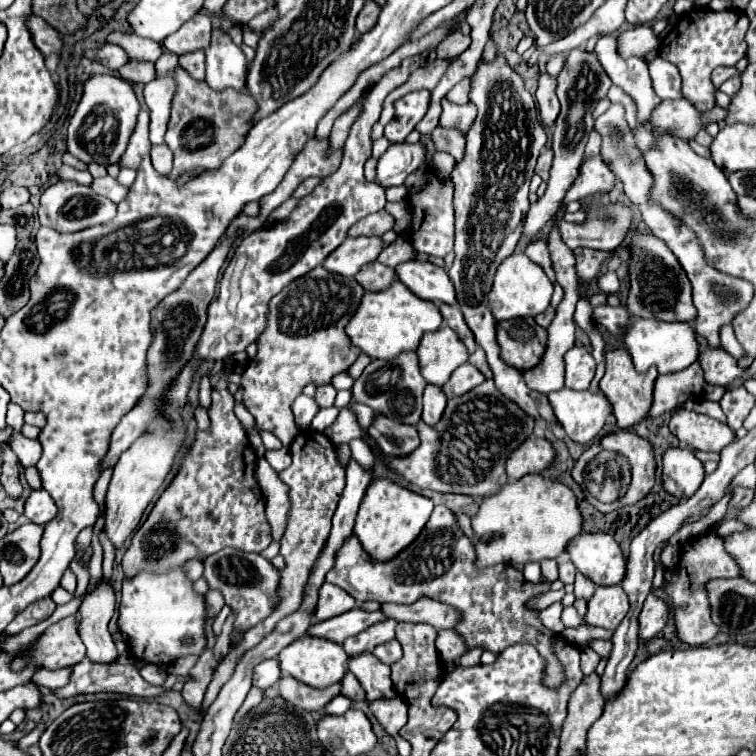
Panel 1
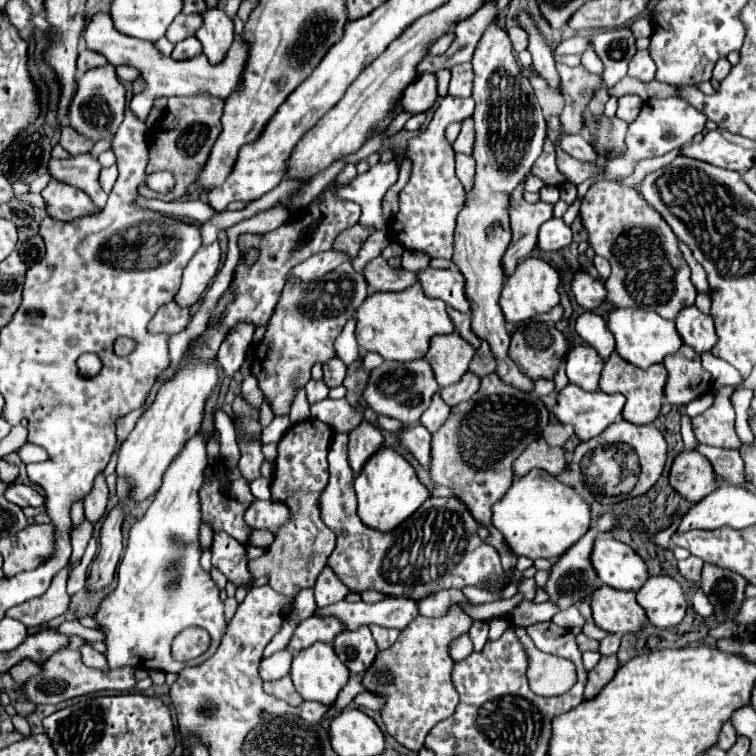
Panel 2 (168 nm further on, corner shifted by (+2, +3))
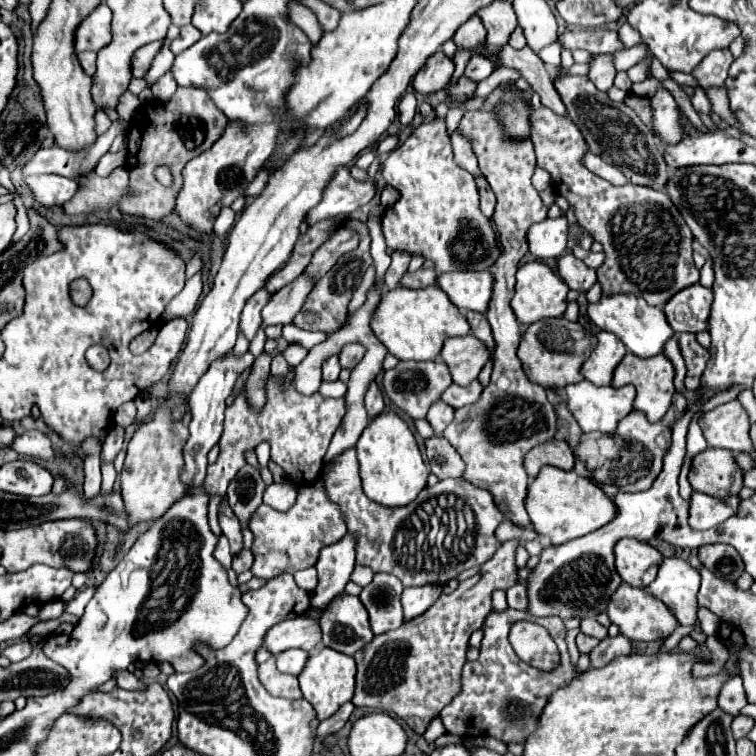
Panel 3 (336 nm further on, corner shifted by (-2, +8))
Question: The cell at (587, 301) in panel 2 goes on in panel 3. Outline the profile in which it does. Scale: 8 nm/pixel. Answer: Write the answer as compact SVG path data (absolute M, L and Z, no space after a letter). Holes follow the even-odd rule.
M568 253L566 257L560 257L558 263L558 273L560 277L564 279L564 283L570 287L570 289L576 289L576 291L588 291L594 283L596 283L596 271L586 267L580 259L576 259L572 253Z

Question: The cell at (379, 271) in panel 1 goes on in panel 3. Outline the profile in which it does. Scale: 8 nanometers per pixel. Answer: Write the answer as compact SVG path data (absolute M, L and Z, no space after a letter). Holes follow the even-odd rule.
M418 269L414 275L406 273L400 283L404 287L410 287L410 289L422 289L422 287L434 285L436 279L438 279L438 273L434 269Z

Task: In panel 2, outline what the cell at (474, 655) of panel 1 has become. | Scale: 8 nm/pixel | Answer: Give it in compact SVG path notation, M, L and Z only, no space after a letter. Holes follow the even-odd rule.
M492 618L488 624L490 624L488 642L494 642L494 640L498 640L498 638L504 634L504 630L508 628L508 622L506 622L504 618Z

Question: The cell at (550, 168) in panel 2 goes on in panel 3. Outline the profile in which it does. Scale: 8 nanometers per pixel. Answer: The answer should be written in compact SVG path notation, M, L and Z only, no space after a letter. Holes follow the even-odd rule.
M540 107L530 115L530 133L532 133L530 137L534 141L534 149L536 149L538 167L550 173L556 195L562 195L570 203L578 223L586 231L590 231L596 241L604 245L606 263L598 267L598 281L604 293L634 293L646 299L650 305L662 307L674 293L698 283L700 273L692 261L692 241L694 241L692 231L690 227L686 227L682 213L674 207L672 199L664 191L656 191L656 189L642 187L642 185L630 185L630 183L616 187L608 183L606 179L588 171L582 163L582 157L588 151L588 145L582 133L568 117L562 117L550 111L548 107Z

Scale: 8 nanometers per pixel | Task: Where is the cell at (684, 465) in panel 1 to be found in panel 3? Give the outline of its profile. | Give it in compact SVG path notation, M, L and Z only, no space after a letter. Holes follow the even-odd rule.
M704 449L692 461L690 485L694 491L724 499L738 495L744 487L742 469L734 461L734 453L728 449Z

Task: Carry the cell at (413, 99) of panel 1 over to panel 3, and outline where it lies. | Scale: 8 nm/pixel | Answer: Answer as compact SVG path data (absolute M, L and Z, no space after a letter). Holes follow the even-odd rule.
M436 51L414 77L414 89L420 91L422 95L436 93L448 85L452 73L454 73L454 61L446 57L442 51Z

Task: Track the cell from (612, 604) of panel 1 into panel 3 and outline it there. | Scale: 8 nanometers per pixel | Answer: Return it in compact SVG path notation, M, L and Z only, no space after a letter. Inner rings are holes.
M622 583L622 587L612 595L608 603L608 615L610 621L620 627L620 633L632 641L660 641L670 637L678 627L674 613L660 599L648 595L644 589L634 589L626 583Z

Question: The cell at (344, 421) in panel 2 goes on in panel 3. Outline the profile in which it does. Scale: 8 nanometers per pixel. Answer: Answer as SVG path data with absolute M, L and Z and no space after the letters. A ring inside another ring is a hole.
M338 379L338 381L322 381L320 393L322 393L324 397L334 397L334 399L344 397L344 393L346 393L346 383L340 381L340 379Z

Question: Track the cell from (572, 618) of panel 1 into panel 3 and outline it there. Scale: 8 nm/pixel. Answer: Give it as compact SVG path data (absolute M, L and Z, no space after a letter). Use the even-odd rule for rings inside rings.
M522 583L510 587L510 589L506 591L506 595L508 595L508 607L520 609L520 611L528 607L528 603L526 603L526 587L524 587Z

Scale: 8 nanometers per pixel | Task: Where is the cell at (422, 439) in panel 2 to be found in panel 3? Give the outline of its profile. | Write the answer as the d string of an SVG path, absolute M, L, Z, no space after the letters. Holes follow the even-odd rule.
M432 437L426 439L426 451L430 459L430 469L438 479L448 479L448 477L462 477L462 457L458 451L442 437Z

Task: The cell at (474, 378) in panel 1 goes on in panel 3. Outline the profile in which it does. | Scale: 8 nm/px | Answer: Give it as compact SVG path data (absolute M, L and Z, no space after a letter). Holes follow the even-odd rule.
M472 381L468 387L460 387L460 385L452 383L452 385L444 391L442 401L448 403L450 407L454 407L454 409L460 409L460 407L464 407L464 405L470 405L470 403L478 401L480 393L482 393L480 381Z

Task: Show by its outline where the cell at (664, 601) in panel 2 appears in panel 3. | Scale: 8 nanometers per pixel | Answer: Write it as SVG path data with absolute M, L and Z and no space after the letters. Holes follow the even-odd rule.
M680 557L664 559L656 581L648 587L648 593L664 601L680 621L680 625L698 627L696 617L696 593L700 587L700 573Z

